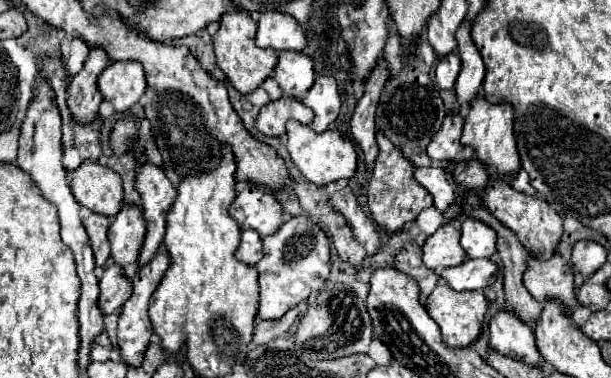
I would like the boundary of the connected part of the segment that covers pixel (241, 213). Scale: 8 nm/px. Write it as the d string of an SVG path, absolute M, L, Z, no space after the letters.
M248 185L232 203L230 215L244 229L254 229L260 237L272 235L282 225L282 205L272 191Z

